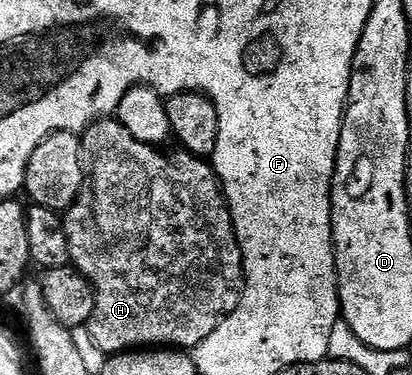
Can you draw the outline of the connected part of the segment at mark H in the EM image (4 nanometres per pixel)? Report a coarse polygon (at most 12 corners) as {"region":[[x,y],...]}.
{"region":[[118,119],[63,217],[106,355],[191,351],[237,307],[214,168]]}

